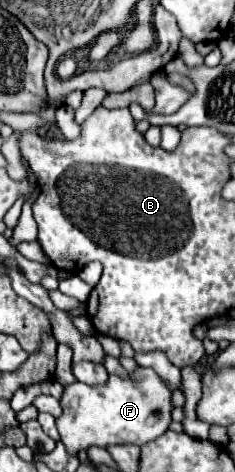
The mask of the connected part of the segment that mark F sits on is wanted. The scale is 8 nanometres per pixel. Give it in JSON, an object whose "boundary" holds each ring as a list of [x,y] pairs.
{"boundary":[[[141,366],[129,372],[129,378],[109,374],[107,384],[103,386],[87,386],[83,382],[75,382],[63,390],[63,398],[59,400],[63,408],[63,414],[57,418],[57,430],[61,434],[61,442],[71,454],[77,454],[81,448],[87,450],[89,446],[101,446],[101,448],[109,444],[143,446],[169,430],[171,412],[173,412],[171,396],[173,396],[173,390],[163,382],[163,378],[159,378],[151,368],[141,368]]]}

